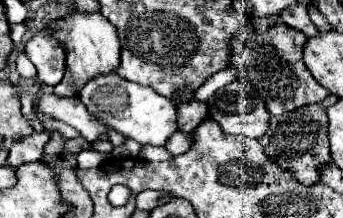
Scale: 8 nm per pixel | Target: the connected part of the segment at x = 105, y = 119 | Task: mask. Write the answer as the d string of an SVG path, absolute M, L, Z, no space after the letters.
M114 72L100 74L88 80L82 86L78 98L102 126L106 126L108 130L116 130L118 134L132 138L138 144L164 146L166 140L176 132L176 106L168 98L152 92L152 88L128 82Z

